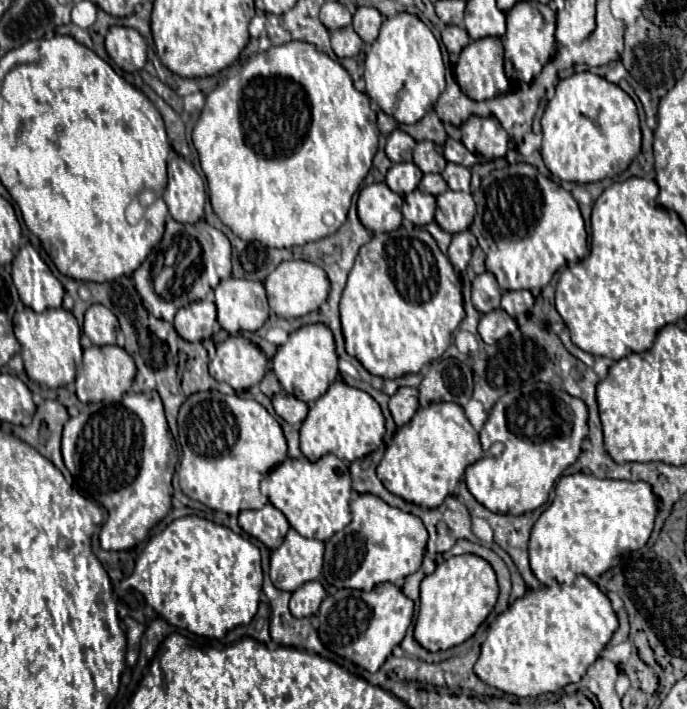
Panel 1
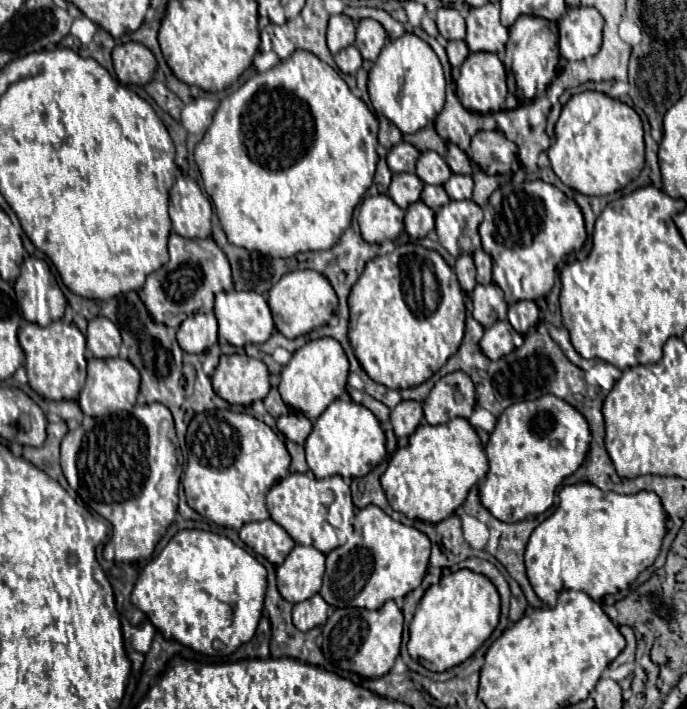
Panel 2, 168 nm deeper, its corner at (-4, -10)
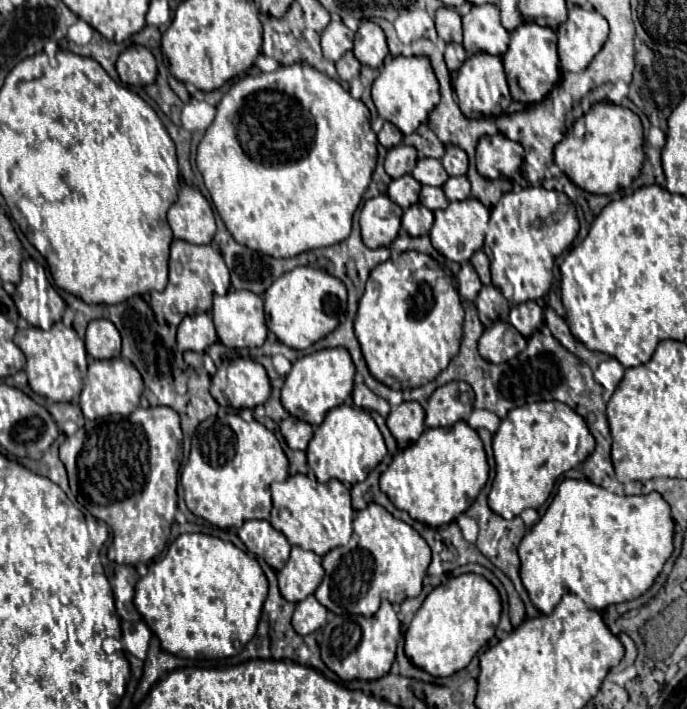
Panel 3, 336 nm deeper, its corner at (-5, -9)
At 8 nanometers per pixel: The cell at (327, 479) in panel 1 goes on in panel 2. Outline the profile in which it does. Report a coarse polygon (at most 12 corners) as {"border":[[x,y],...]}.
{"border":[[290,474],[270,518],[296,544],[328,554],[352,534],[342,476]]}

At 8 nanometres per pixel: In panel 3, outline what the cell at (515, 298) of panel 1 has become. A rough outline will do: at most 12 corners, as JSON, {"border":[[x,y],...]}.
{"border":[[535,301],[511,307],[509,323],[529,337],[543,323]]}

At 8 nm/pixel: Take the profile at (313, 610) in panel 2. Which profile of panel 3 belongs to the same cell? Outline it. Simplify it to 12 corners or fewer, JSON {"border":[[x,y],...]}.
{"border":[[315,595],[299,601],[293,629],[309,635],[323,627],[327,609]]}

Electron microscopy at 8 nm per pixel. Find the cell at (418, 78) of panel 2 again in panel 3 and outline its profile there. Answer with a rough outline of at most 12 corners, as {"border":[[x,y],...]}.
{"border":[[389,55],[371,87],[403,135],[439,103],[429,57]]}

